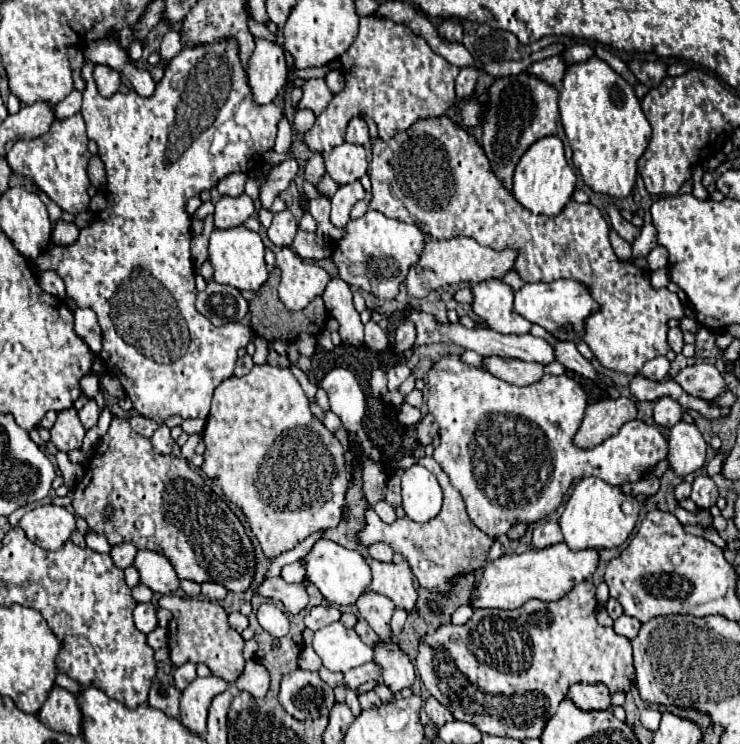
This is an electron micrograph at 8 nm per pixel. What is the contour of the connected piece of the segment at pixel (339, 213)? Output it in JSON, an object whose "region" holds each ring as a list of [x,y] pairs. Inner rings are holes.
{"region":[[[359,181],[341,185],[339,191],[331,197],[331,223],[335,227],[345,227],[349,221],[351,207],[365,197],[365,189]]]}

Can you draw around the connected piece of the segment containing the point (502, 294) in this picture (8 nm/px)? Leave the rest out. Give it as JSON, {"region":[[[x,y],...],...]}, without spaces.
{"region":[[[487,279],[471,283],[473,293],[473,313],[493,331],[503,335],[525,335],[531,329],[531,323],[521,315],[511,311],[511,299],[515,289],[501,279]]]}

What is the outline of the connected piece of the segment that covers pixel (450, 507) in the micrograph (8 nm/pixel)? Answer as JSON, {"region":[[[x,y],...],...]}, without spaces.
{"region":[[[423,457],[417,463],[421,463],[431,473],[435,473],[435,477],[443,489],[441,513],[427,523],[415,523],[413,519],[403,517],[403,519],[397,519],[393,525],[387,525],[369,507],[367,515],[365,515],[365,529],[359,533],[359,543],[365,547],[379,543],[379,541],[389,543],[393,547],[393,551],[399,551],[407,559],[415,579],[423,587],[427,587],[431,591],[447,591],[449,579],[453,579],[459,573],[469,573],[469,571],[485,565],[487,551],[493,545],[493,539],[489,539],[479,527],[475,527],[471,523],[471,519],[467,517],[467,511],[465,511],[463,497],[459,495],[459,491],[455,487],[451,487],[451,481],[447,479],[447,473],[439,467],[439,463],[435,463],[433,457]]]}

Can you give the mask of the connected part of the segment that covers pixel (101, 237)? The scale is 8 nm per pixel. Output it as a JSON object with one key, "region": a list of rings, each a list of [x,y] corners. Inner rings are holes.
{"region":[[[219,39],[215,43],[207,43],[207,45],[197,45],[197,47],[185,47],[179,55],[175,55],[167,67],[165,67],[165,77],[157,83],[157,91],[151,99],[137,99],[135,91],[129,93],[115,93],[113,97],[101,97],[97,87],[95,87],[95,79],[93,79],[93,63],[87,63],[87,59],[83,61],[81,67],[81,77],[85,81],[85,91],[83,91],[83,107],[81,107],[81,115],[87,121],[87,137],[93,139],[99,147],[99,157],[105,163],[107,169],[107,209],[99,213],[99,219],[95,219],[91,225],[87,225],[85,229],[81,229],[79,239],[69,245],[69,247],[53,247],[51,255],[45,253],[41,257],[37,257],[33,263],[39,271],[47,271],[53,269],[59,273],[59,277],[65,281],[67,287],[67,295],[71,299],[77,301],[79,307],[89,307],[97,313],[101,331],[103,331],[103,351],[101,351],[101,361],[105,363],[105,367],[109,369],[107,373],[115,375],[127,397],[133,401],[133,407],[143,415],[149,417],[157,423],[163,423],[169,415],[181,415],[183,419],[195,419],[195,417],[207,417],[209,413],[209,405],[211,405],[211,397],[215,387],[229,379],[235,371],[235,361],[237,361],[237,351],[241,347],[247,347],[253,339],[255,333],[251,331],[251,327],[243,325],[243,323],[231,323],[231,327],[215,327],[207,317],[199,315],[199,311],[195,309],[195,269],[193,269],[193,261],[191,261],[191,217],[185,211],[185,205],[191,197],[199,195],[203,189],[211,189],[219,179],[223,179],[229,173],[253,173],[259,169],[259,165],[265,159],[265,153],[273,149],[273,141],[277,137],[277,123],[285,117],[283,107],[275,105],[275,103],[267,103],[267,107],[259,107],[255,105],[255,101],[251,99],[251,87],[247,83],[247,71],[241,65],[239,59],[239,45],[235,43],[235,39]],[[135,271],[147,271],[151,277],[155,277],[161,285],[139,285],[139,277],[133,277]]]}

